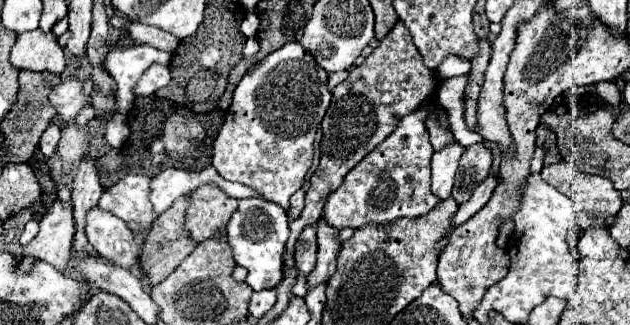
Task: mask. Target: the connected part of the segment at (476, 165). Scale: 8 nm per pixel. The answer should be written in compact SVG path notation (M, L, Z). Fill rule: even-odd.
M473 144L463 152L451 192L457 204L465 204L465 200L469 200L477 184L481 184L491 174L491 164L493 152L485 144Z

